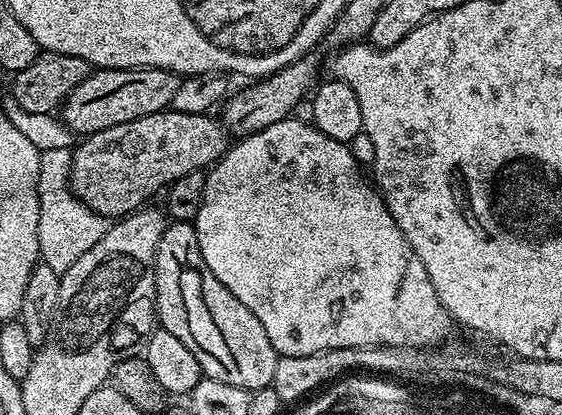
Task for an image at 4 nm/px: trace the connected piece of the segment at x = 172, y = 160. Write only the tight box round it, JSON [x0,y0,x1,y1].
[72,108,230,219]

